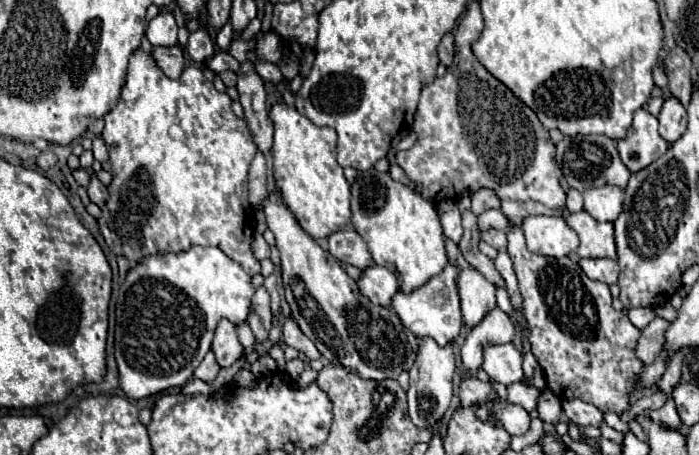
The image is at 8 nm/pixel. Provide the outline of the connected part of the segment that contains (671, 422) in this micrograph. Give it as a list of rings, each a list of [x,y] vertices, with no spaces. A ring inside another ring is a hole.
[[[669,399],[659,411],[655,411],[653,417],[655,417],[657,421],[665,423],[665,425],[671,427],[671,429],[679,429],[679,427],[681,427],[681,419],[679,419],[679,415],[677,415],[677,409],[675,409],[673,399]]]

